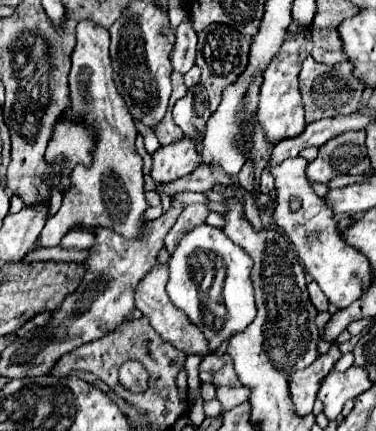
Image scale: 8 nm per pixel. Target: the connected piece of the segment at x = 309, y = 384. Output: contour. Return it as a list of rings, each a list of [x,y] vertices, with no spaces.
[[[334,343],[328,353],[318,355],[316,363],[306,367],[304,371],[296,371],[294,375],[290,375],[288,383],[290,383],[290,393],[292,393],[298,415],[312,413],[312,405],[314,405],[314,399],[316,399],[320,381],[332,371],[332,367],[340,359],[340,355],[342,353],[340,353],[338,345]]]

